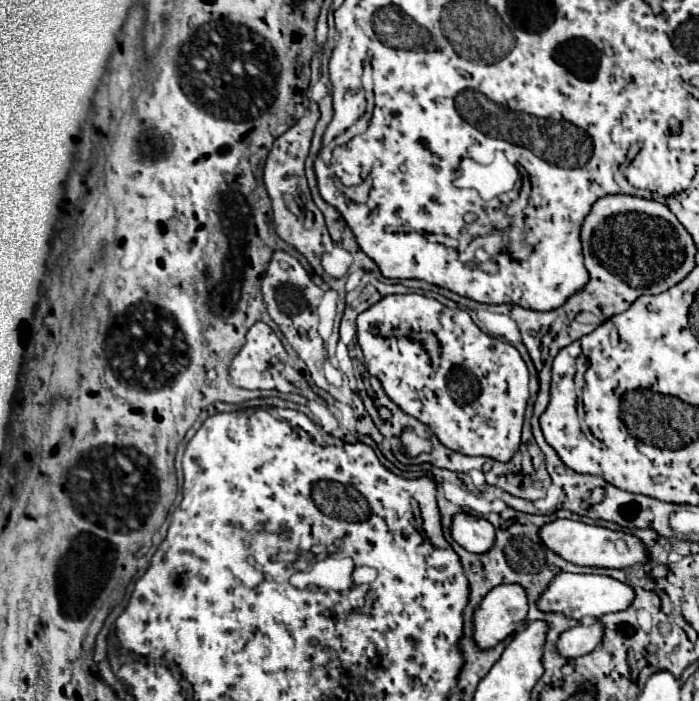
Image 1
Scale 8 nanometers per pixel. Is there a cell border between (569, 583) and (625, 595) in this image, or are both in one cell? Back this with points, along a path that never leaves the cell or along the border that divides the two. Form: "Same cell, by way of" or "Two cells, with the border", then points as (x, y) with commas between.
Same cell, by way of (614, 593)

